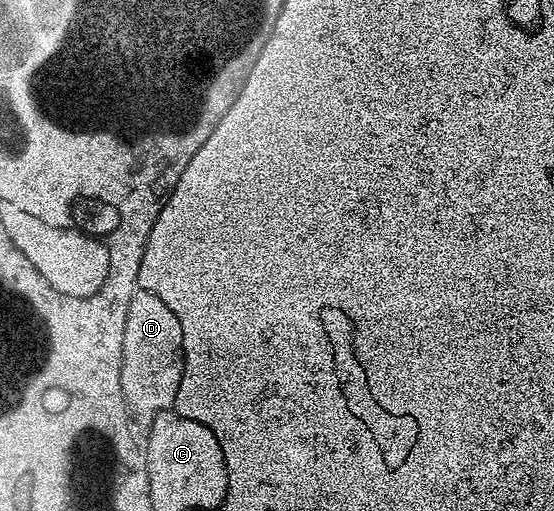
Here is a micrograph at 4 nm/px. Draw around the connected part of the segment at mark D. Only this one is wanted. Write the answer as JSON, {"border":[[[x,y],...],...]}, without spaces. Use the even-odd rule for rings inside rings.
{"border":[[[135,289],[132,299],[126,303],[124,339],[120,343],[120,357],[123,371],[120,375],[122,398],[126,400],[130,430],[135,442],[144,443],[149,437],[149,428],[156,415],[173,410],[176,391],[184,371],[184,335],[180,331],[180,319],[172,315],[164,299],[156,299],[143,289]],[[140,361],[143,371],[139,369]],[[151,369],[156,371],[151,371]]]}

